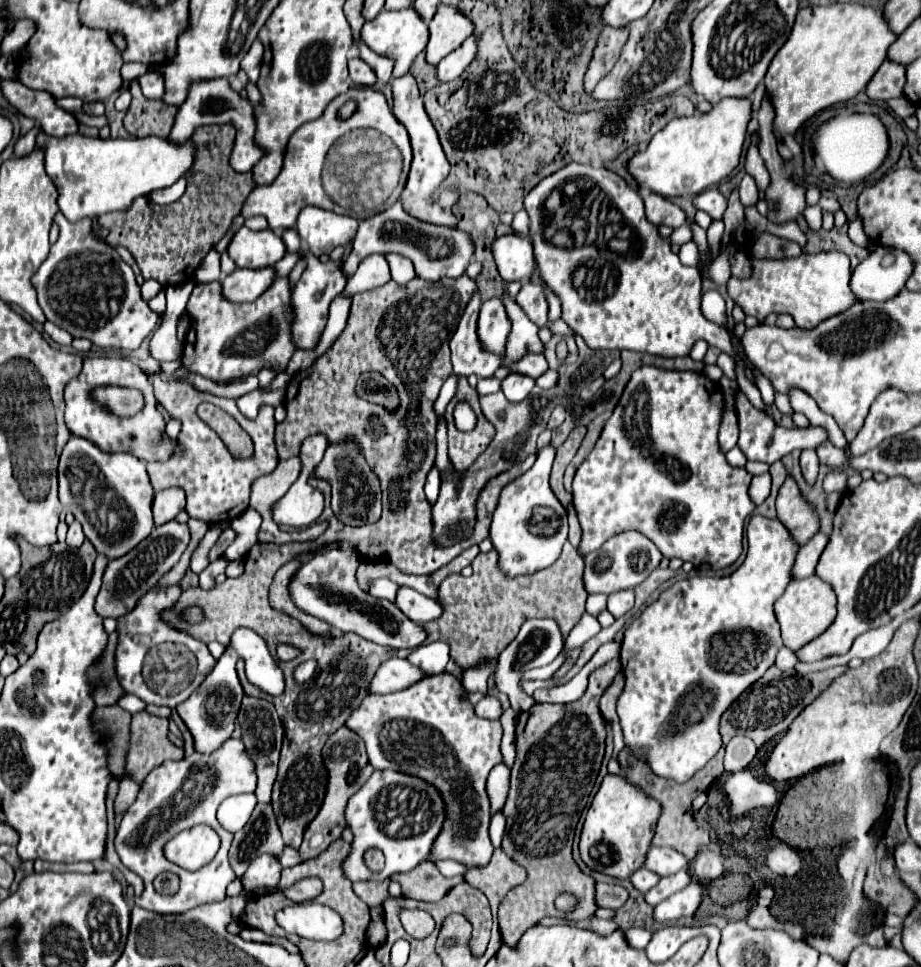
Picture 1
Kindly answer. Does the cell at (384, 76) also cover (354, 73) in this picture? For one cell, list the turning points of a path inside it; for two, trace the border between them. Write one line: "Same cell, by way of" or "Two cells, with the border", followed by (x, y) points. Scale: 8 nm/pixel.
Two cells, with the border (359, 57), (361, 57), (375, 71), (378, 84)

